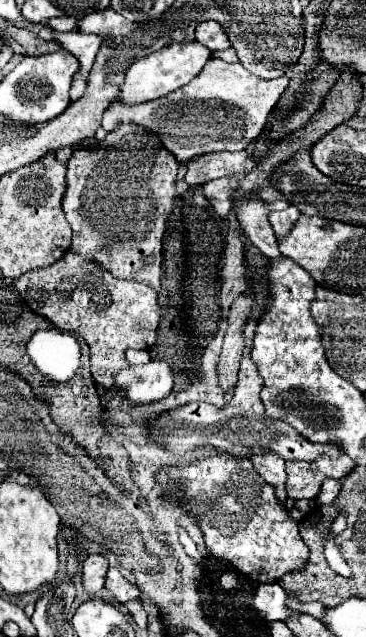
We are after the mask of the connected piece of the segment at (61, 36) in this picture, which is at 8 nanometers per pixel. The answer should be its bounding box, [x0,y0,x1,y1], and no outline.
[53,30,101,78]

